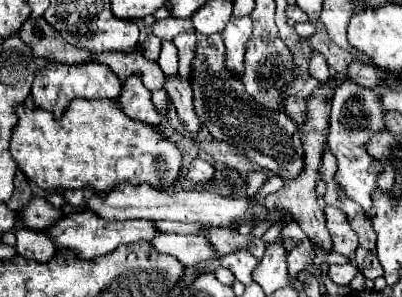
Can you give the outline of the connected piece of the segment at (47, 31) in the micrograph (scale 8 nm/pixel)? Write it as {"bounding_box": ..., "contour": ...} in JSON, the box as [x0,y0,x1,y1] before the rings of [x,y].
{"bounding_box":[19,17,91,63],"contour":[[[29,17],[21,29],[19,37],[31,47],[33,57],[47,57],[59,63],[85,63],[91,61],[91,53],[69,45],[59,31],[55,31],[45,17]]]}

